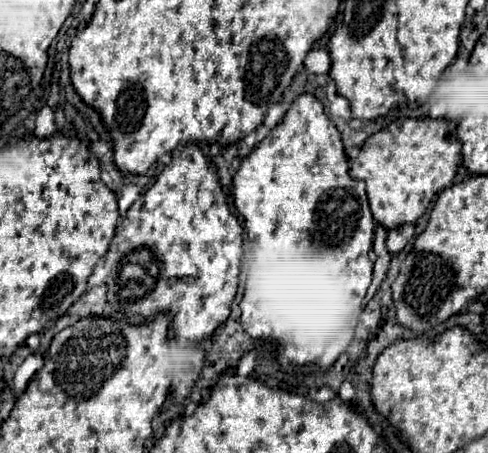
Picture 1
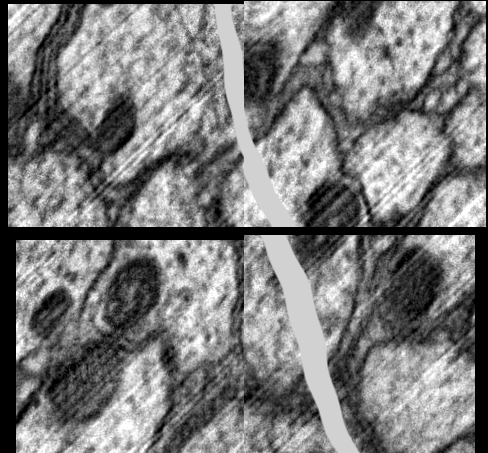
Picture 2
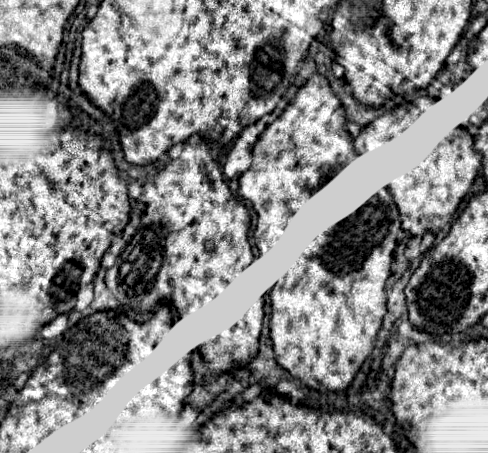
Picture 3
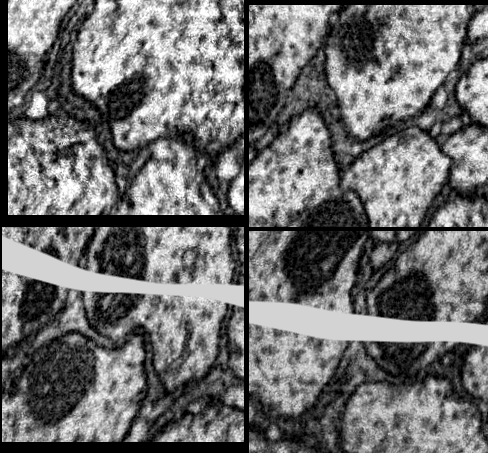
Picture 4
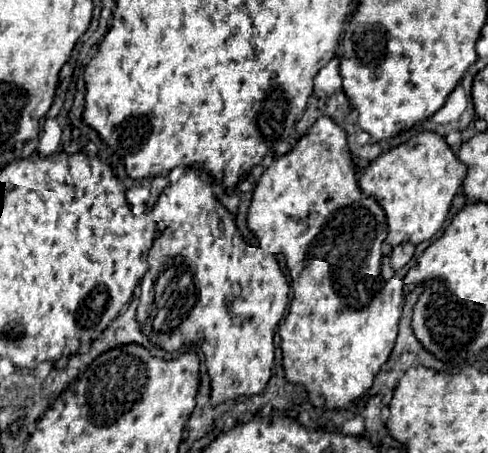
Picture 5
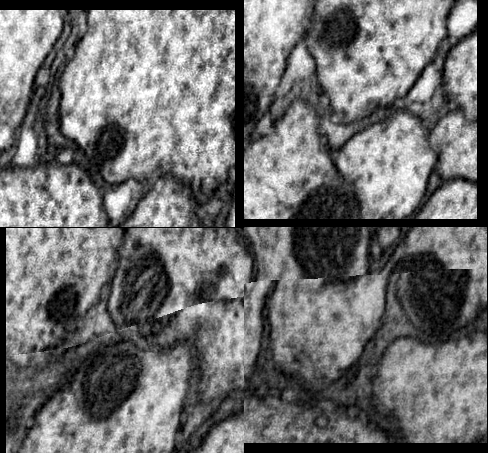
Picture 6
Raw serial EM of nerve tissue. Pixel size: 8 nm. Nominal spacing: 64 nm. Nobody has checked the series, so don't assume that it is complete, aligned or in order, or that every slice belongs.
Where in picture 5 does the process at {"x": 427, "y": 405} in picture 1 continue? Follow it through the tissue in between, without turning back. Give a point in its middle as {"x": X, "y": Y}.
{"x": 457, "y": 425}

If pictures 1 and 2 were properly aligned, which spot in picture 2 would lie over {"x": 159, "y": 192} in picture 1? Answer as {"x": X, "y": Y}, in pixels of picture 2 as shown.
{"x": 147, "y": 199}

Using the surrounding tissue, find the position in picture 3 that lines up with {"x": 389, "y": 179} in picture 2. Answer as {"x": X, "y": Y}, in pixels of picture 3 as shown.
{"x": 423, "y": 188}

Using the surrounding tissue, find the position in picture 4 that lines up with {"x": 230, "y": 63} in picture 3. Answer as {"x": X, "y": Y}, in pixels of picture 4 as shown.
{"x": 228, "y": 49}

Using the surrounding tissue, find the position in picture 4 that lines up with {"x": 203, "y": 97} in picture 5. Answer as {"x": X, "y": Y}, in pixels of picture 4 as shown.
{"x": 189, "y": 64}

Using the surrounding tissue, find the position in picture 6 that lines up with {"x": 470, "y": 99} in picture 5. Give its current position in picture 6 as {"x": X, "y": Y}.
{"x": 443, "y": 74}

